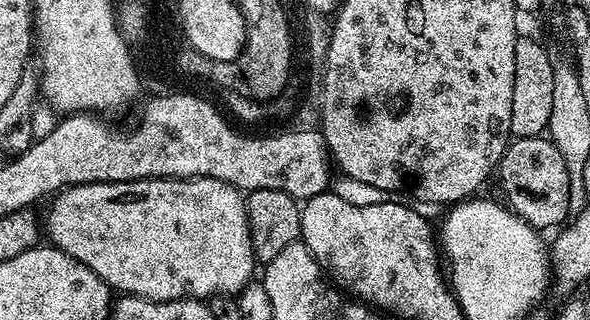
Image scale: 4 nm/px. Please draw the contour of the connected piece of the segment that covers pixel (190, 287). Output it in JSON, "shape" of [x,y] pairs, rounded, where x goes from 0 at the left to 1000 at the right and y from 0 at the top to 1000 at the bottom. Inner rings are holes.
{"shape":[[[227,559],[217,572],[134,572],[95,606],[85,625],[86,650],[76,672],[76,734],[102,784],[112,784],[131,816],[142,822],[164,866],[181,881],[181,894],[208,922],[229,922],[234,934],[258,934],[268,947],[285,947],[295,934],[356,938],[359,928],[392,928],[427,881],[425,859],[436,847],[436,813],[429,791],[419,641],[403,584],[390,584],[366,559]]]}

